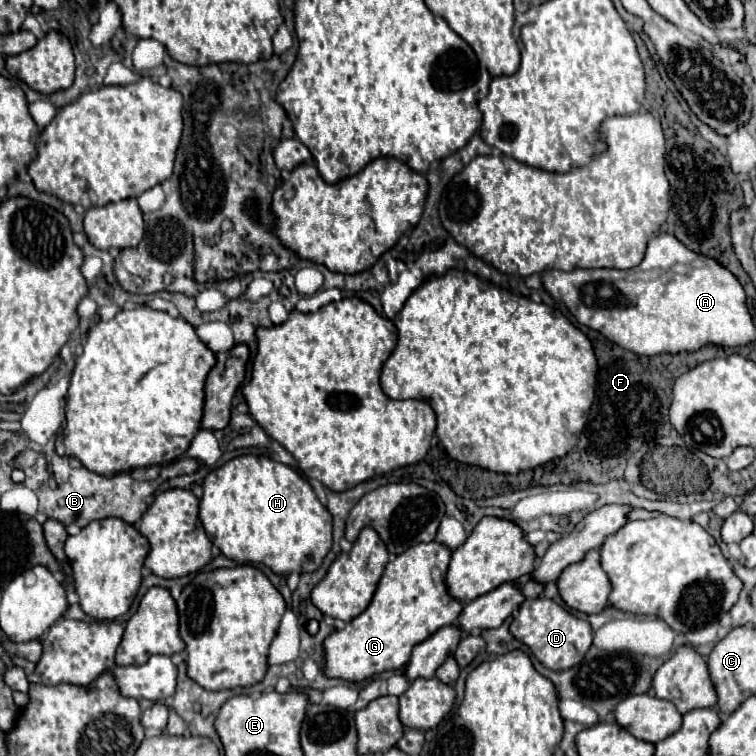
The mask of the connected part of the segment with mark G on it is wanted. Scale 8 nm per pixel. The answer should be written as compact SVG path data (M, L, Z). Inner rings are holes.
M415 544L385 566L371 604L345 628L335 630L323 642L325 676L345 682L361 682L385 670L399 670L411 658L417 642L435 634L441 626L455 624L463 604L453 600L445 586L451 550L443 544Z

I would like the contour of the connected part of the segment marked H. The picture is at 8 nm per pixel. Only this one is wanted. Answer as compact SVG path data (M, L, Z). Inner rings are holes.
M239 456L207 474L203 482L203 498L199 502L199 518L211 542L229 560L243 564L265 564L275 574L315 572L331 550L331 516L317 500L313 488L293 468L267 456Z

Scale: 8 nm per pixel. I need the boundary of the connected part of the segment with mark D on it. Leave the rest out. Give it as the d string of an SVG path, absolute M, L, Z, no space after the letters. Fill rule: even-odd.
M535 598L535 600L525 600L521 608L517 610L517 616L513 618L509 632L529 646L533 656L547 666L549 670L569 670L571 666L579 664L583 656L587 654L591 642L593 642L593 632L587 620L581 620L567 610L563 610L559 604L555 604L549 598Z

